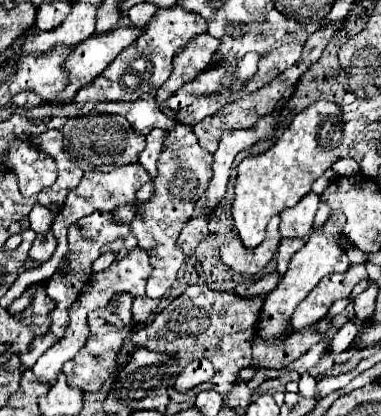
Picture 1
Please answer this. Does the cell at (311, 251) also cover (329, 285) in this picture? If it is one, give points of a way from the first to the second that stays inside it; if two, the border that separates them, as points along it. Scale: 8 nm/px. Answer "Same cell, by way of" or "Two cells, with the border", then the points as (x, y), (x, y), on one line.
Two cells, with the border (318, 323), (312, 324), (306, 331), (294, 332), (291, 319), (298, 304), (310, 294), (324, 276), (333, 273), (344, 273), (351, 265)

